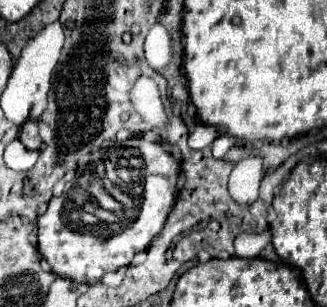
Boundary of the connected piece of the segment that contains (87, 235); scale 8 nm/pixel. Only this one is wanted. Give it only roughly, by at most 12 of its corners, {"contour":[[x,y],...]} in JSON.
{"contour":[[159,141],[143,159],[143,205],[121,233],[71,217],[53,197],[39,253],[73,283],[97,283],[145,251],[177,201],[179,161]]}

